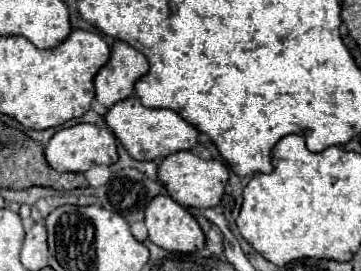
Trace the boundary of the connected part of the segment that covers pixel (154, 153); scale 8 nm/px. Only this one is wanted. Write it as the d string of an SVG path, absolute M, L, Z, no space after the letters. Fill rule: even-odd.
M130 96L114 104L106 114L106 124L112 128L114 136L124 144L128 154L136 160L156 160L166 158L180 150L192 150L198 146L198 128L182 120L174 110L154 110L146 108L136 96Z

